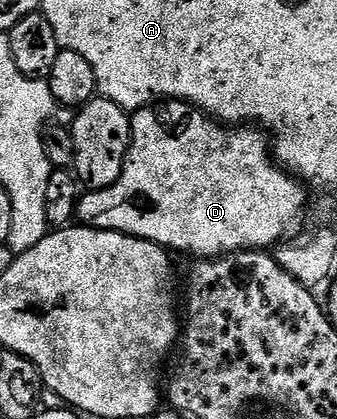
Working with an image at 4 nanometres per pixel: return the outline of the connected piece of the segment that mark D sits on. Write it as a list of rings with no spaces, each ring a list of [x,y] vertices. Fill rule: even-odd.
[[[163,101],[148,109],[139,109],[132,114],[129,126],[133,134],[129,140],[129,150],[123,163],[123,171],[115,183],[106,189],[94,189],[86,192],[77,202],[76,220],[82,226],[94,229],[110,229],[116,233],[125,233],[129,237],[138,237],[144,241],[154,241],[166,251],[178,249],[181,253],[194,253],[197,259],[212,259],[227,253],[239,253],[242,249],[272,250],[286,239],[296,238],[301,224],[305,221],[306,186],[297,177],[290,175],[285,169],[275,164],[271,156],[271,145],[264,132],[253,127],[226,127],[222,122],[212,118],[200,109],[194,109],[185,101]]]

